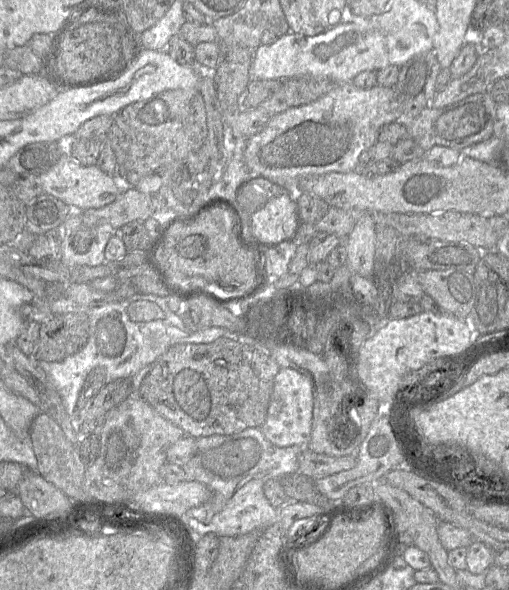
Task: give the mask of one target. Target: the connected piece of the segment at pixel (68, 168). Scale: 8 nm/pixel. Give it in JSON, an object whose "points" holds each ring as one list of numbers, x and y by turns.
{"points":[[65,153,48,171,39,175,39,179,44,193,58,198,78,211,102,208,114,202,122,192,122,184,116,176,106,174,96,165,83,166,68,153]]}

